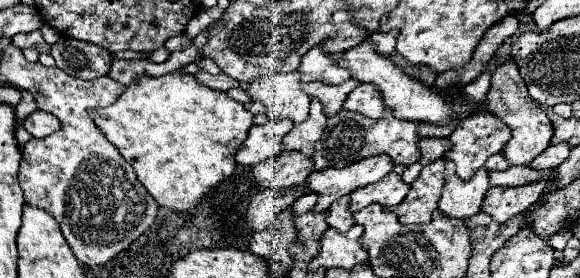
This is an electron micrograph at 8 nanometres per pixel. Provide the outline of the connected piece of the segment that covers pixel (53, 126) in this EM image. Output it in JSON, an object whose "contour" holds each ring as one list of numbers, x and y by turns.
{"contour":[[36,109,34,113,30,113,30,115,26,117,26,121,24,121,24,129,26,129,32,137,38,137,38,139,56,133,60,127,62,127,62,123,60,123,54,115,50,115,50,113,46,113,46,111,40,111,40,109]]}

